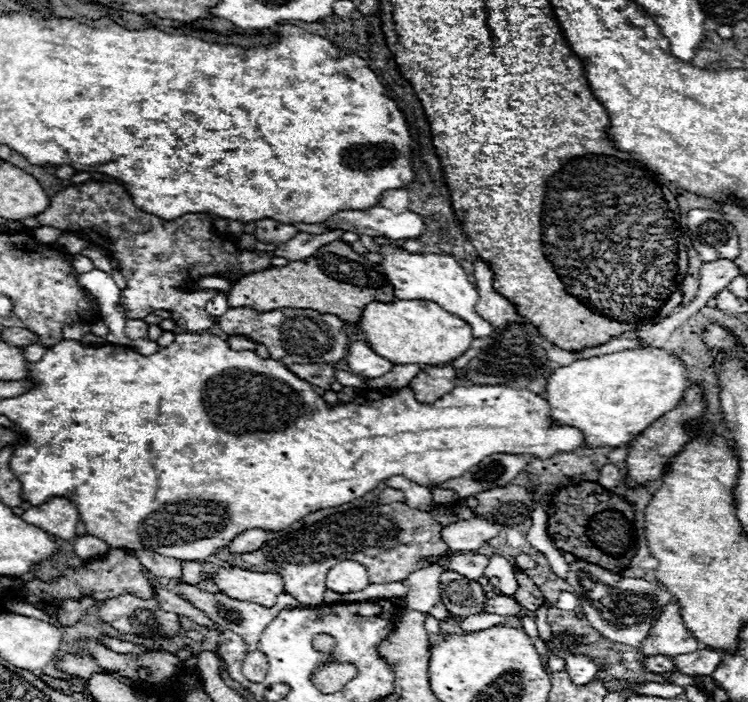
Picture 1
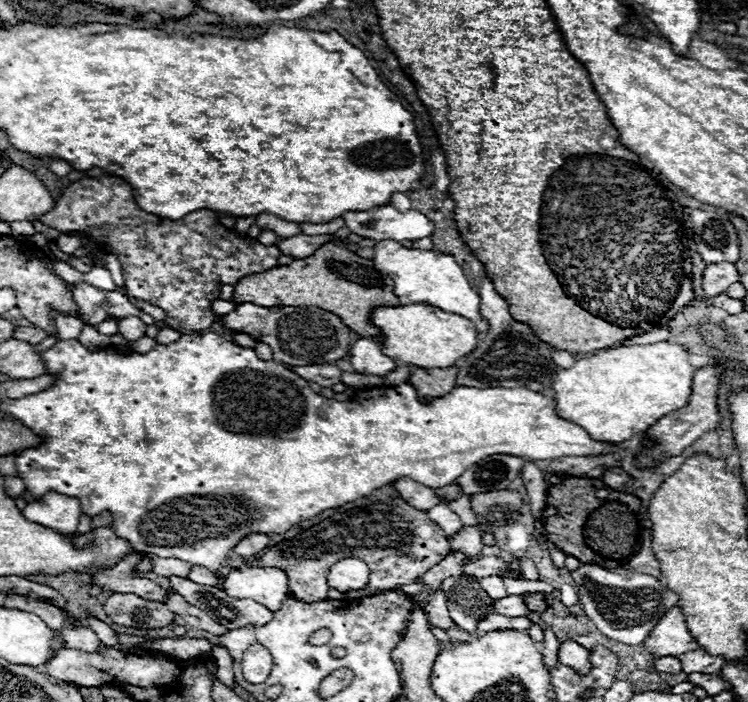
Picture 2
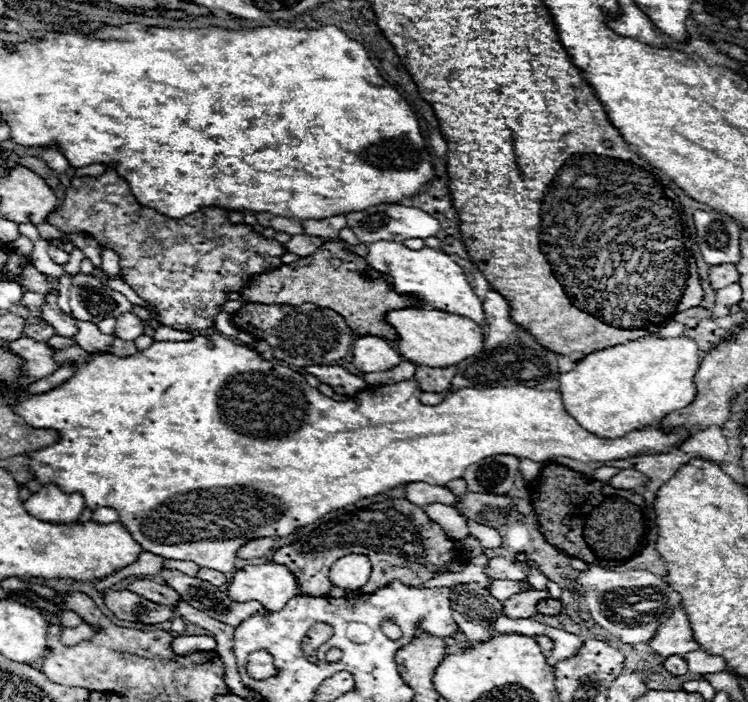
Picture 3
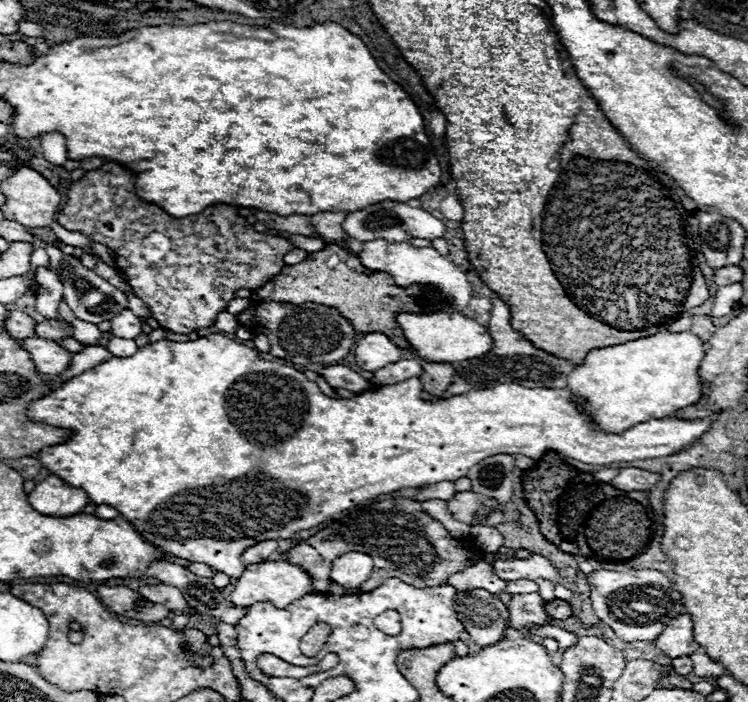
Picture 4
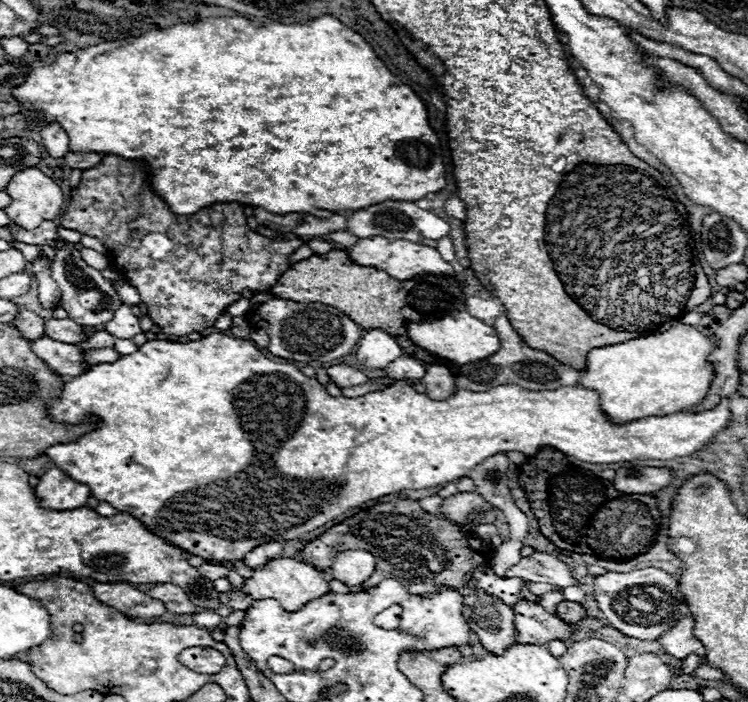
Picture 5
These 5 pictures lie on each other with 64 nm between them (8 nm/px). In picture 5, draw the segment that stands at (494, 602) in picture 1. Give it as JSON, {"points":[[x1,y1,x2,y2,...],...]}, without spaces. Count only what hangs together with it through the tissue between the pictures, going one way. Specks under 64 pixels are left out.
{"points":[[520,598,514,606,514,628,518,630,518,642,524,644,546,644,548,640,570,638,574,642,574,632,554,614,548,614,540,604,526,602]]}

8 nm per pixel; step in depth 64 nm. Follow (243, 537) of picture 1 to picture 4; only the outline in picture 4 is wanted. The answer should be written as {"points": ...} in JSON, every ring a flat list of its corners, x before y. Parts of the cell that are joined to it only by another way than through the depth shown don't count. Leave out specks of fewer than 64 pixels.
{"points":[[266,540,266,542,258,542,254,546,250,546,248,550,244,550,242,554,242,562,244,564,258,564,262,560,266,560,272,552,276,552,278,542,276,540]]}

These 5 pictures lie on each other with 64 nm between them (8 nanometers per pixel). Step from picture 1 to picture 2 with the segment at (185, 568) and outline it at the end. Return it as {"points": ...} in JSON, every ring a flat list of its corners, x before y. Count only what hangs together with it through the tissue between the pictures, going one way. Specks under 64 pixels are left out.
{"points":[[192,566,190,574,186,578,190,578,192,582,198,582,198,584,210,584,210,586,218,586,220,584,220,578,212,570,206,570,202,566]]}

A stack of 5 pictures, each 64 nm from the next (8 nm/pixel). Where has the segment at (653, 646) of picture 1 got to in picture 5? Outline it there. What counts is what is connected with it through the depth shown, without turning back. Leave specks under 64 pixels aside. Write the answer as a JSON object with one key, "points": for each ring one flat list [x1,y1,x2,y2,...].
{"points":[[686,616,686,618,678,620,672,628,668,628,666,634,662,634,658,638,664,652,674,656,674,658,686,658,686,656,694,654,696,650,700,650,702,642,694,638,692,628,694,628,694,618,692,616]]}

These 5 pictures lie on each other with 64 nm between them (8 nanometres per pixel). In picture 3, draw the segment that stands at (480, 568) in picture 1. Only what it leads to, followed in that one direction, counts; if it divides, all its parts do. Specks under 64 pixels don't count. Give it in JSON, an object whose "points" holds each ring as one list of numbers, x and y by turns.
{"points":[[490,558,486,568,484,568,484,574,488,578,500,578,500,580,524,580,526,578,526,572,528,572,528,566,526,562,510,562,506,558]]}

